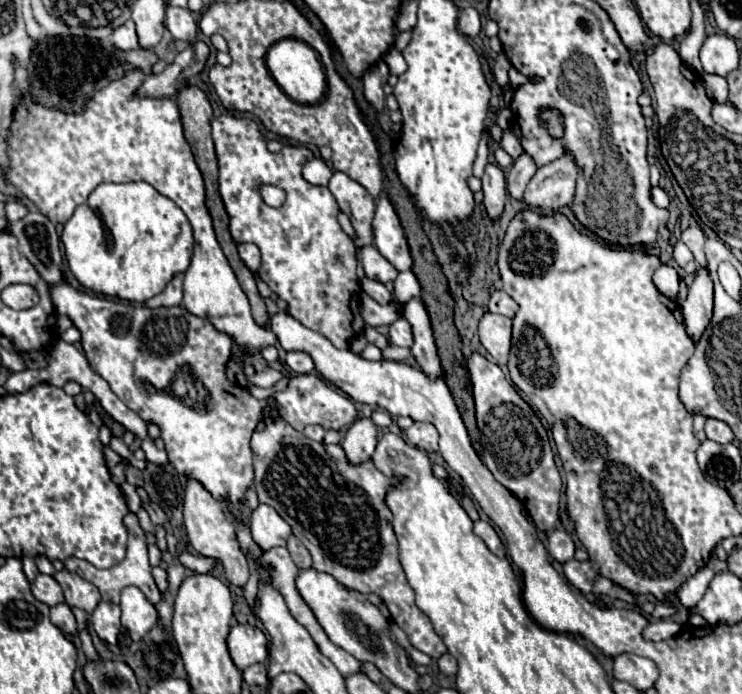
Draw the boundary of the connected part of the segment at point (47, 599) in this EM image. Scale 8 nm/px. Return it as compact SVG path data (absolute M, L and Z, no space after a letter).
M38 575L32 583L30 583L30 589L32 589L32 595L38 599L38 601L42 601L42 603L46 603L46 605L58 605L58 603L62 603L64 601L64 595L62 595L62 591L60 591L60 585L56 583L56 579L52 579L50 575Z

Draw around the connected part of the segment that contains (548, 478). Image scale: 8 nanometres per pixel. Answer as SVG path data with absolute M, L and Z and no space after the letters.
M472 355L468 359L468 371L474 389L478 429L482 433L480 443L484 465L492 471L498 483L514 491L514 495L524 503L530 519L540 531L552 529L558 521L562 479L554 463L546 429L542 427L532 407L522 401L516 389L506 381L496 363L484 359L482 355Z

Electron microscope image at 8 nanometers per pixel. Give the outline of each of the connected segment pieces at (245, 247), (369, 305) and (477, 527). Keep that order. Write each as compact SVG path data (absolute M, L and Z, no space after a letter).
M242 243L242 245L238 245L238 253L250 271L256 271L260 267L260 249L256 245Z
M360 295L360 313L364 323L372 325L372 327L382 327L382 325L392 325L398 317L400 317L400 305L398 303L388 303L388 305L380 305L376 303L372 297L368 295Z
M476 521L474 523L474 535L478 535L486 545L488 545L488 549L494 553L494 555L498 555L498 557L504 557L506 553L504 553L504 545L502 545L502 541L500 541L500 537L498 537L498 533L492 529L492 525L488 523L488 521Z

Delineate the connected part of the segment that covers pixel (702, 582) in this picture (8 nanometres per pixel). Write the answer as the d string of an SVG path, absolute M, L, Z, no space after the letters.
M702 567L694 577L690 577L690 579L678 589L678 599L680 599L680 603L682 603L686 609L694 607L694 605L704 597L704 593L706 593L706 589L708 589L712 577L714 577L714 571L712 571L710 567Z

